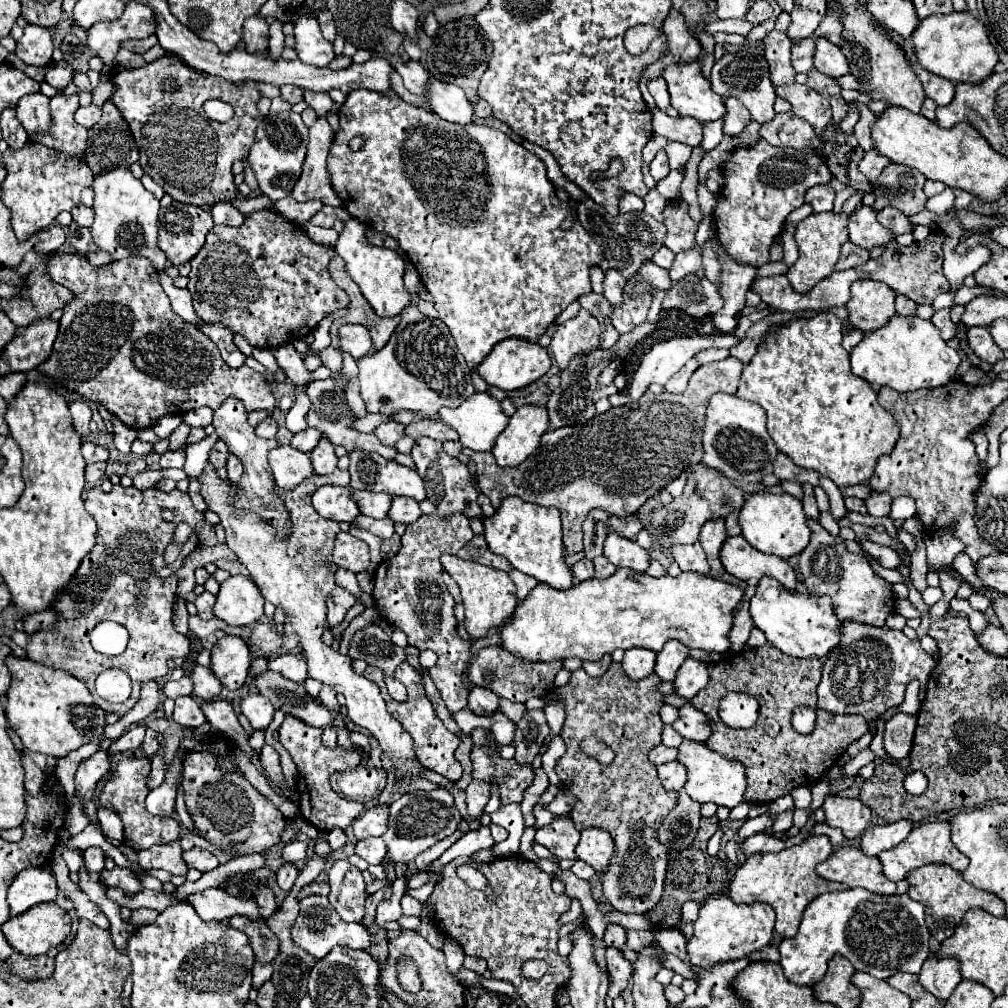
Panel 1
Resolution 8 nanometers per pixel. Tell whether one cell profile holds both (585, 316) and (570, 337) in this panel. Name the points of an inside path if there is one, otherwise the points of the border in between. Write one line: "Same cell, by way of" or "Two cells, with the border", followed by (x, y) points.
Same cell, by way of (573, 326)

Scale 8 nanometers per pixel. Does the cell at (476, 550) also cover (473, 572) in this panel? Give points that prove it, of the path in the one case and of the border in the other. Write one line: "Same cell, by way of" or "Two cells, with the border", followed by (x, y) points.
Two cells, with the border (456, 554), (458, 556), (461, 556), (463, 559), (474, 561), (480, 563), (481, 565), (486, 565), (495, 569), (500, 569), (501, 571), (508, 572)

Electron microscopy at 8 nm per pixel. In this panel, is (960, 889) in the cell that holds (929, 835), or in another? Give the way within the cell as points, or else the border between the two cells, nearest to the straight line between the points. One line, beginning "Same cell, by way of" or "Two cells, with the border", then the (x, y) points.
Two cells, with the border (907, 878), (911, 871), (930, 864), (945, 864), (963, 874)

